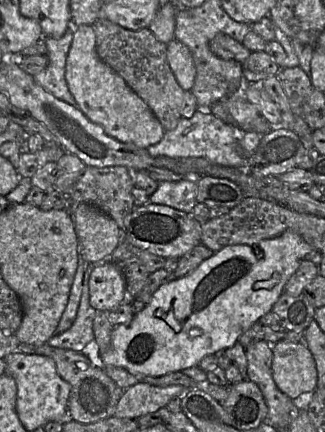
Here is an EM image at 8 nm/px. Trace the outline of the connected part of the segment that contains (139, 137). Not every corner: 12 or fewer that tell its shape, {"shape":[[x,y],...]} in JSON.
{"shape":[[80,25],[65,78],[77,107],[137,148],[166,131]]}

